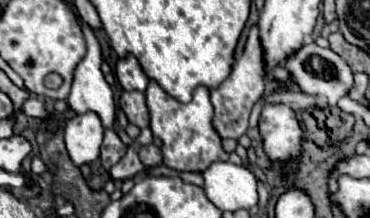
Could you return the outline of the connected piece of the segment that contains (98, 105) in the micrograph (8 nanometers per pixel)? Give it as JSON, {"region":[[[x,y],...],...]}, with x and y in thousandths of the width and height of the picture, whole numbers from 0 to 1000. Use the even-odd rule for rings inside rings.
{"region":[[[216,101],[227,183],[232,183],[232,257],[216,275],[216,294],[200,321],[195,404],[184,440],[184,486],[205,523],[259,514],[281,569],[281,587],[308,587],[314,550],[314,477],[308,477],[308,422],[297,385],[281,367],[281,339],[270,321],[276,294],[276,239],[270,202],[243,128],[232,128]]]}

